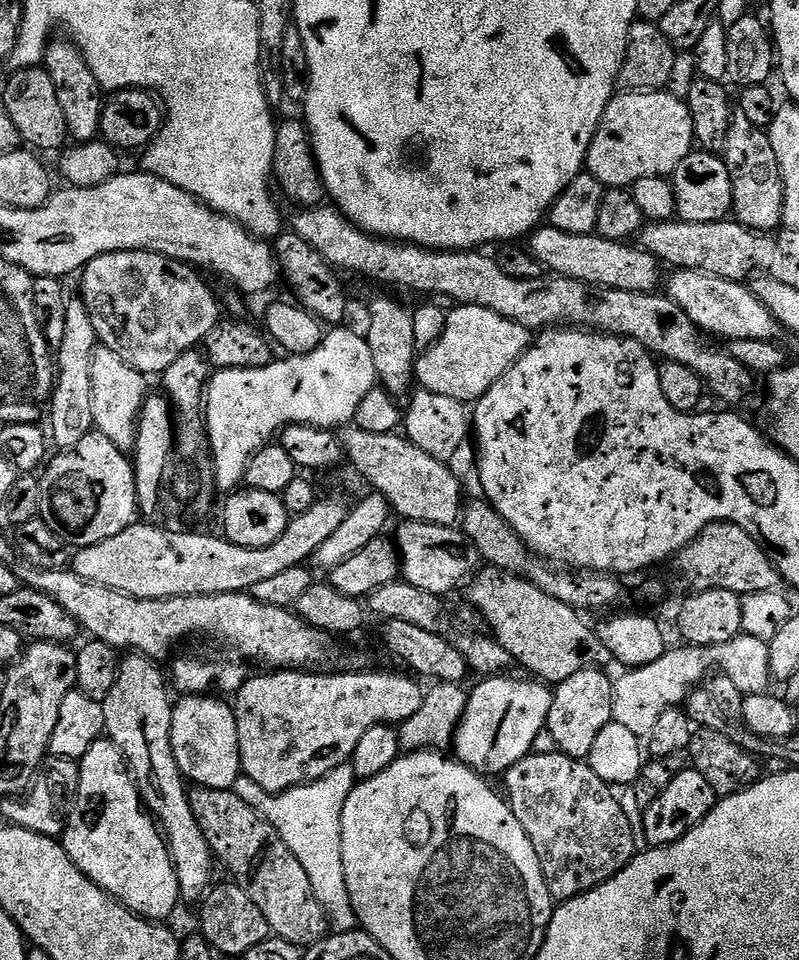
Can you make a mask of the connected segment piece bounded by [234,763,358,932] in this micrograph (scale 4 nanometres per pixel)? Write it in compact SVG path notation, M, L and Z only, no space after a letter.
M346 763L313 784L303 784L297 788L291 788L288 792L279 794L267 792L262 790L262 786L254 783L249 776L243 774L236 779L234 789L238 798L242 798L242 802L249 804L259 816L263 816L265 820L272 823L274 830L278 830L282 842L286 842L286 846L290 846L290 850L296 855L298 862L302 862L302 870L306 870L306 874L310 878L310 886L314 890L318 902L324 908L324 915L327 916L329 925L336 932L351 932L358 924L356 911L350 898L350 890L346 886L346 870L342 866L342 810L346 806L346 798L357 783L351 763Z

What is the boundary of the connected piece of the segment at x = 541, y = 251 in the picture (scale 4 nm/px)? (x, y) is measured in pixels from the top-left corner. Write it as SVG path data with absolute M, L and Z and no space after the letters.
M541 226L531 233L530 251L539 264L543 264L549 273L557 276L565 276L567 280L577 280L583 284L590 284L597 290L626 290L627 292L656 292L661 287L661 265L649 252L639 246L633 246L628 242L619 240L607 240L598 235L583 236L582 234L566 234L562 230L551 226Z

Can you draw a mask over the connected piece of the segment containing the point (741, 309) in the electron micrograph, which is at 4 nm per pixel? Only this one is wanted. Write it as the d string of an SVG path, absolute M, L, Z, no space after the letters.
M677 269L670 275L669 282L668 279L666 282L666 294L679 305L701 333L708 336L712 334L725 341L773 341L778 338L778 334L781 335L780 324L747 285L688 269Z

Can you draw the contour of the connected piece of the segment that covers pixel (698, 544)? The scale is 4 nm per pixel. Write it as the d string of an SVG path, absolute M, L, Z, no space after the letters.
M721 522L706 526L696 540L688 543L681 552L676 553L674 565L680 580L693 593L705 592L711 588L737 592L741 598L755 594L775 593L782 584L779 568L776 567L769 549L755 540L749 529Z

